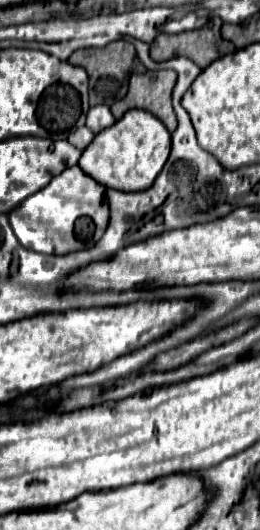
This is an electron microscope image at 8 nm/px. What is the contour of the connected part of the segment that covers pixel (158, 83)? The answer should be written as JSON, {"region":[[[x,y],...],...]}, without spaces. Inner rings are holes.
{"region":[[[156,71],[146,75],[132,75],[128,95],[112,105],[112,115],[120,119],[126,111],[138,107],[156,115],[170,133],[176,129],[176,115],[172,109],[172,89],[176,71]]]}

